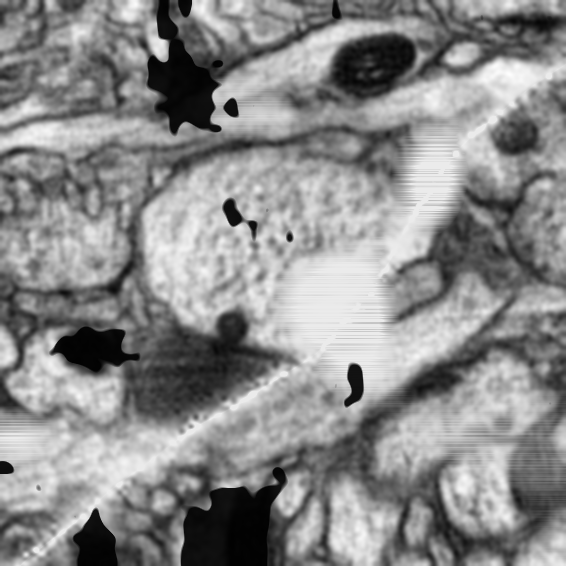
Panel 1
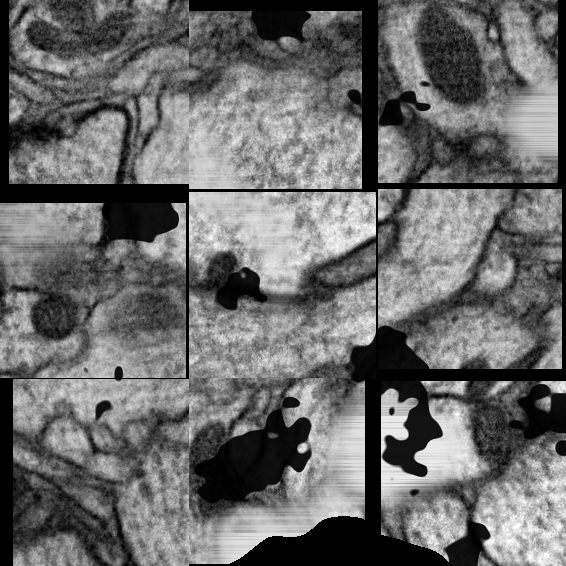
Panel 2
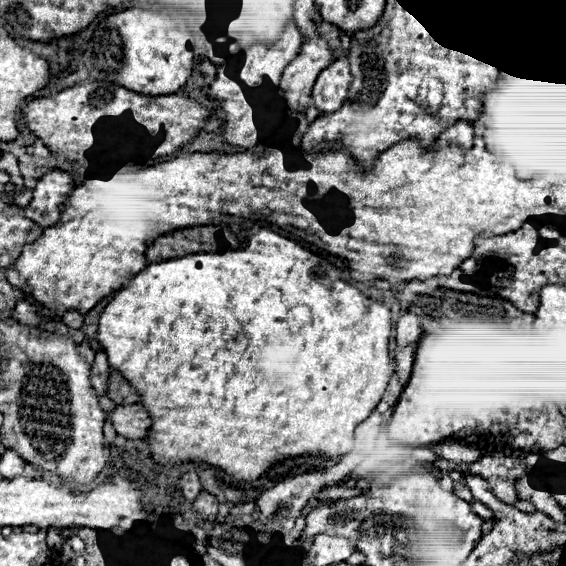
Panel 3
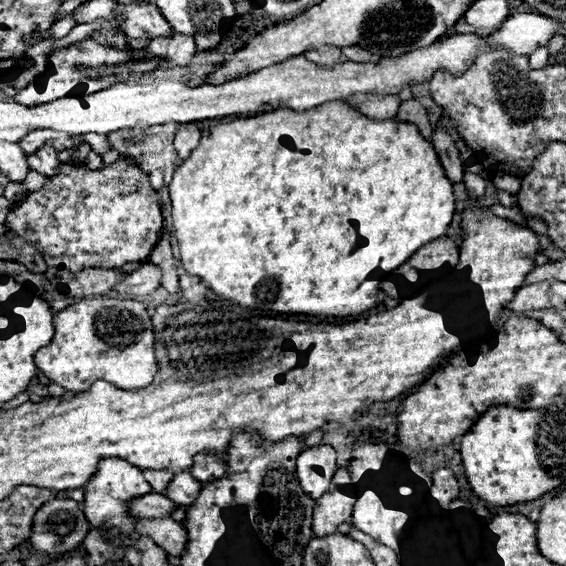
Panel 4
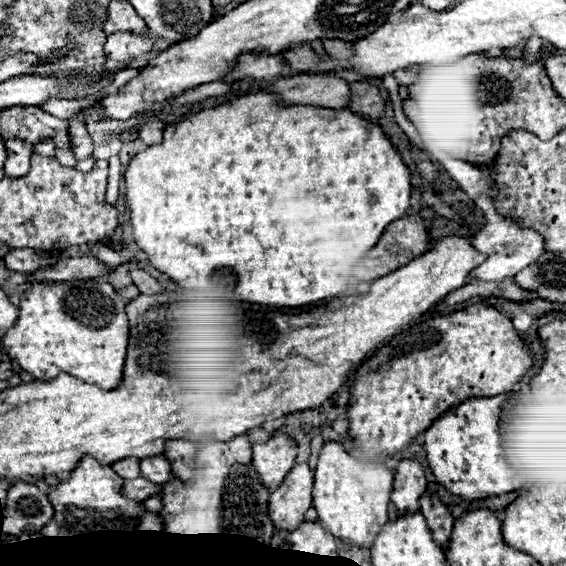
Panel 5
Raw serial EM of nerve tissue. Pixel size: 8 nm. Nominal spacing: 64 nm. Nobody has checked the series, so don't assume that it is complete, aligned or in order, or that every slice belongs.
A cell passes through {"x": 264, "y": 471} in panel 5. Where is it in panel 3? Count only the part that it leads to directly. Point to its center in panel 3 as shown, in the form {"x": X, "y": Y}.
{"x": 328, "y": 93}

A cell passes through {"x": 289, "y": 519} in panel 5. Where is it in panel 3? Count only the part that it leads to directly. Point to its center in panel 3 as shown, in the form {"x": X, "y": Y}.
{"x": 296, "y": 81}

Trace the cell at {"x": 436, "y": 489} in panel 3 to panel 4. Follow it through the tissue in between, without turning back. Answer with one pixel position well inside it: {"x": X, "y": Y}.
{"x": 85, "y": 68}

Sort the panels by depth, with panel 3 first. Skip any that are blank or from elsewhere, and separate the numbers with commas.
3, 2, 4, 1, 5

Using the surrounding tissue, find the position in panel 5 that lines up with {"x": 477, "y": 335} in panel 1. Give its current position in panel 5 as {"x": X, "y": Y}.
{"x": 458, "y": 289}

